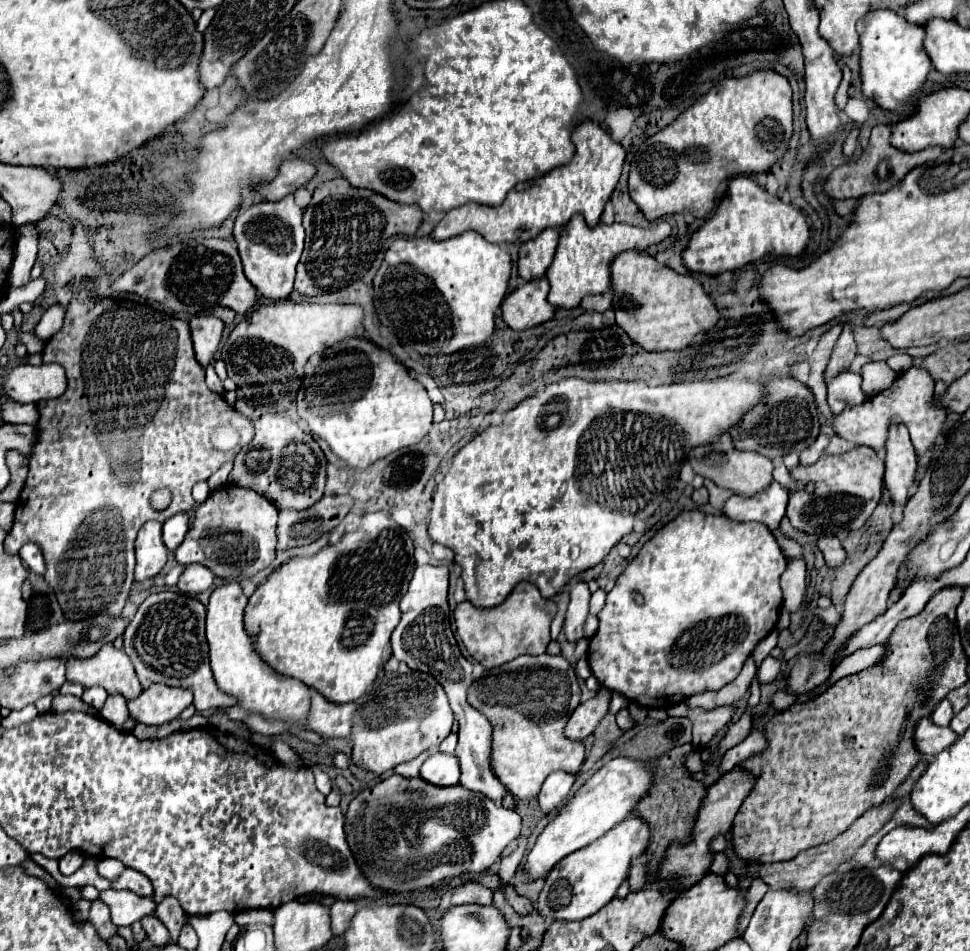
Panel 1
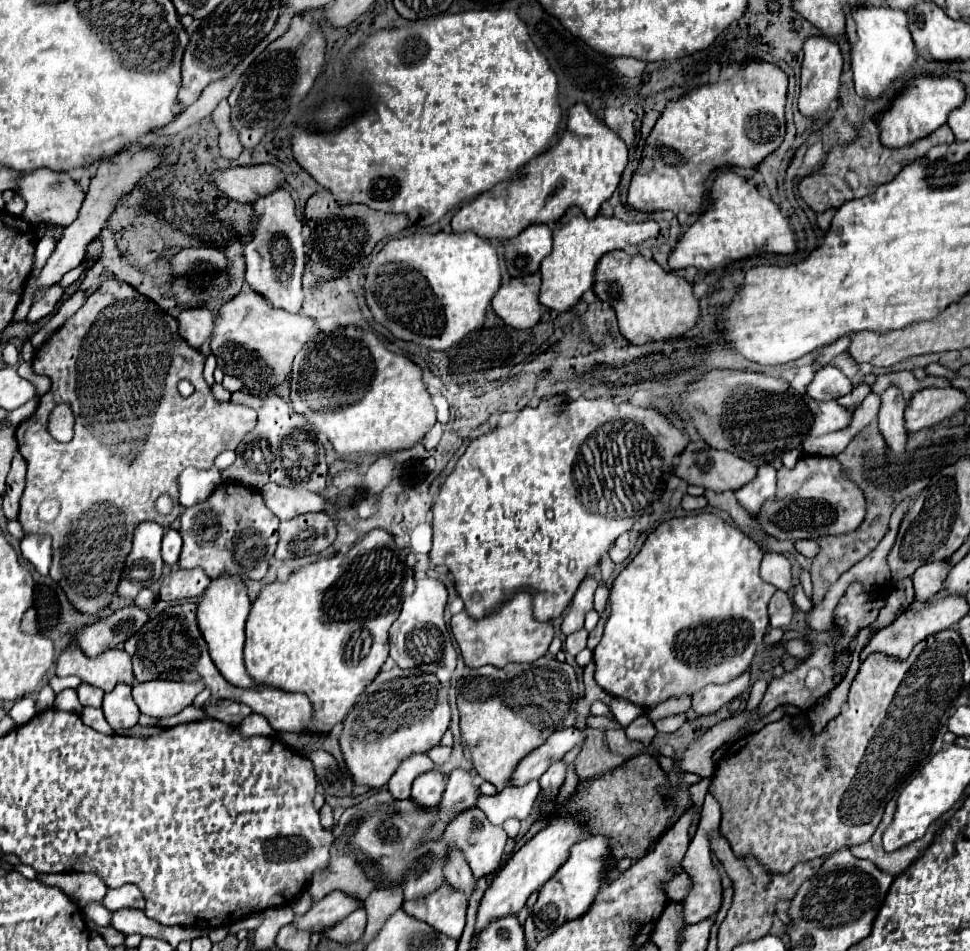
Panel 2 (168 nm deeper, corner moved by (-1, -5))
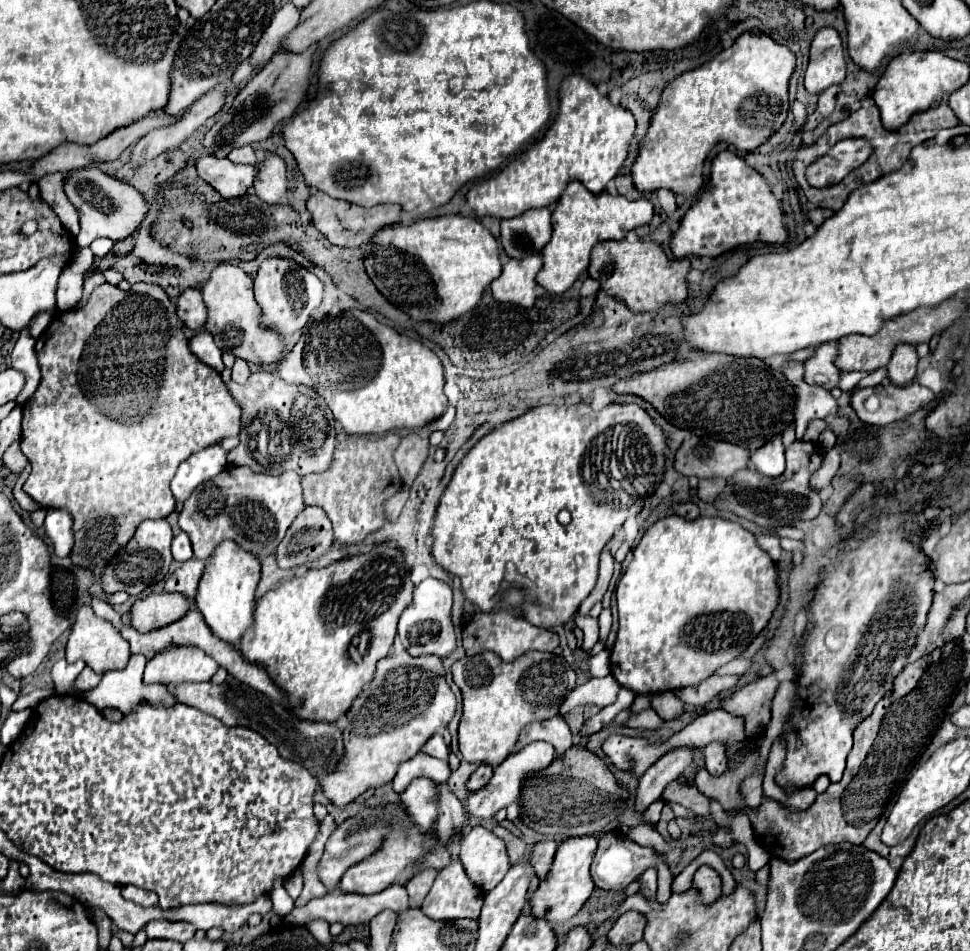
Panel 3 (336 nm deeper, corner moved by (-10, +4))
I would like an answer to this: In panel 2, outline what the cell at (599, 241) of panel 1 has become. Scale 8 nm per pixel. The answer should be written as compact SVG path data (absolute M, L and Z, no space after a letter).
M569 207L565 215L553 225L551 233L553 233L553 249L551 249L551 255L545 257L539 269L541 273L539 303L555 311L567 311L581 299L585 291L593 287L595 265L605 253L615 249L627 249L627 247L639 245L641 241L657 237L659 225L651 219L635 223L635 221L623 221L623 219L605 217L605 215L587 219L579 207Z

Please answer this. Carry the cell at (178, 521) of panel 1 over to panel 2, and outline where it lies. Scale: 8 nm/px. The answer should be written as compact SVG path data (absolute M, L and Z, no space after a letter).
M167 531L167 535L163 537L163 545L161 545L161 557L165 561L165 565L175 565L179 561L179 553L181 553L181 535L179 531Z

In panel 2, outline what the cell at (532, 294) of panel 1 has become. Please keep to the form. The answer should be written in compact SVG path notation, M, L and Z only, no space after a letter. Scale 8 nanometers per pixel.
M527 275L511 279L509 283L501 285L499 291L491 299L493 311L505 319L511 327L525 329L533 327L537 319L541 319L541 305L539 305L539 275Z

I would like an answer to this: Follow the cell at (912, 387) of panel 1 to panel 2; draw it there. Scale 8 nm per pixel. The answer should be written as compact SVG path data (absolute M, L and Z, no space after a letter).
M809 399L809 409L813 415L813 427L811 427L813 437L841 431L851 421L851 413L845 407L837 405L835 401L819 403L815 399Z

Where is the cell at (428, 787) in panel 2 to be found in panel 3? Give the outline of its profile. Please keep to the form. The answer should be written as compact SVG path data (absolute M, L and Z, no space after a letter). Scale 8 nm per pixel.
M414 778L400 794L400 800L412 820L426 830L436 820L438 808L438 782L432 778Z

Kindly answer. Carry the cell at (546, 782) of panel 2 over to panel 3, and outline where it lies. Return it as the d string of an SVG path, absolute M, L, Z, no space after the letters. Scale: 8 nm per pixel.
M562 716L530 724L522 732L520 740L522 742L532 742L532 740L550 742L556 748L556 760L562 758L562 754L566 754L566 750L572 748L572 732L570 732L570 728L568 728L568 724L564 722Z

